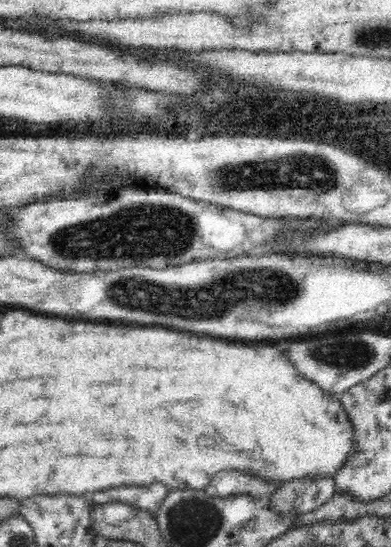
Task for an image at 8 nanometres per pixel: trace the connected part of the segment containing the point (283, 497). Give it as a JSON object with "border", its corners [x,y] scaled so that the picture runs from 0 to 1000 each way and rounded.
{"border":[[[826,868],[816,870],[760,870],[760,874],[739,874],[729,881],[714,887],[714,892],[683,912],[691,921],[714,932],[767,932],[767,936],[790,936],[816,929],[831,914],[847,910],[847,903],[859,896],[859,881],[854,868]]]}

